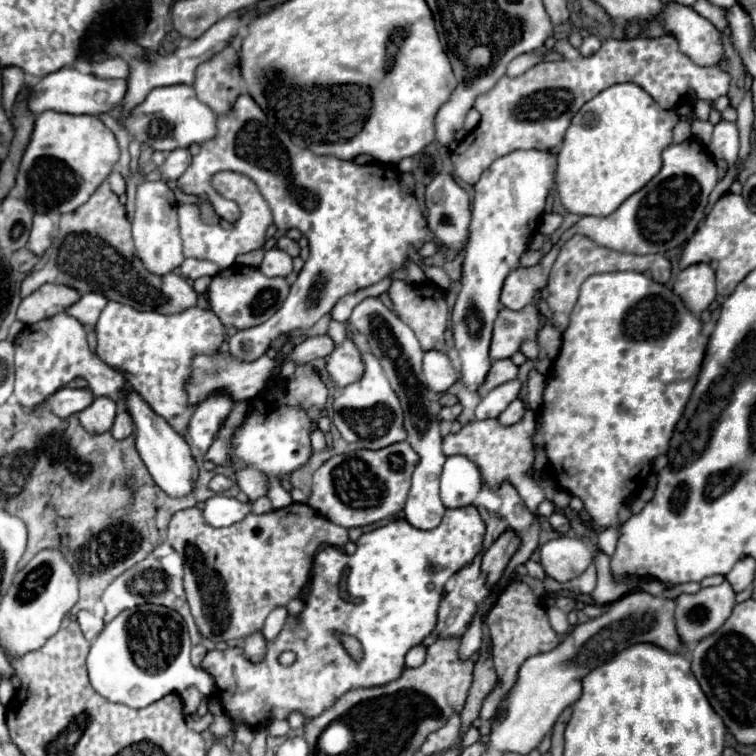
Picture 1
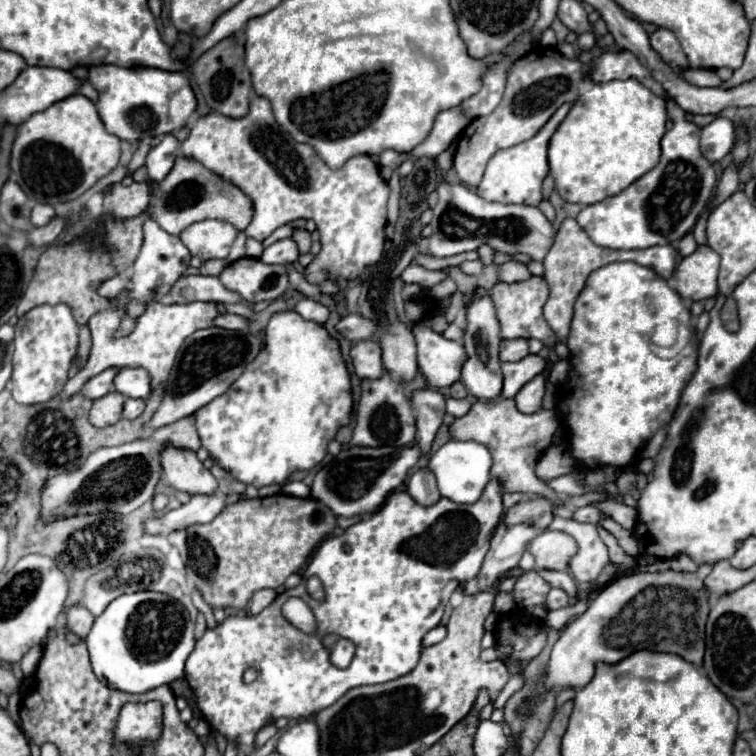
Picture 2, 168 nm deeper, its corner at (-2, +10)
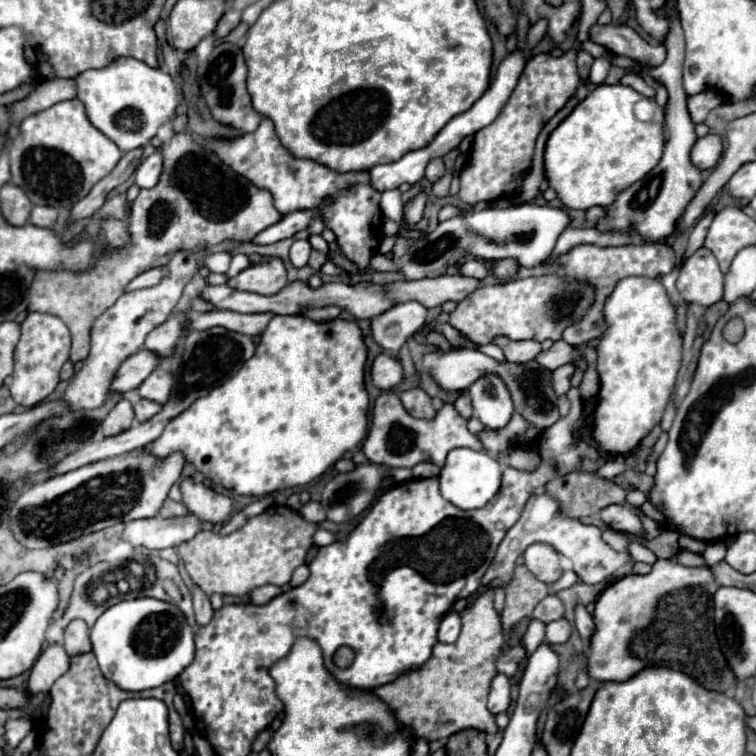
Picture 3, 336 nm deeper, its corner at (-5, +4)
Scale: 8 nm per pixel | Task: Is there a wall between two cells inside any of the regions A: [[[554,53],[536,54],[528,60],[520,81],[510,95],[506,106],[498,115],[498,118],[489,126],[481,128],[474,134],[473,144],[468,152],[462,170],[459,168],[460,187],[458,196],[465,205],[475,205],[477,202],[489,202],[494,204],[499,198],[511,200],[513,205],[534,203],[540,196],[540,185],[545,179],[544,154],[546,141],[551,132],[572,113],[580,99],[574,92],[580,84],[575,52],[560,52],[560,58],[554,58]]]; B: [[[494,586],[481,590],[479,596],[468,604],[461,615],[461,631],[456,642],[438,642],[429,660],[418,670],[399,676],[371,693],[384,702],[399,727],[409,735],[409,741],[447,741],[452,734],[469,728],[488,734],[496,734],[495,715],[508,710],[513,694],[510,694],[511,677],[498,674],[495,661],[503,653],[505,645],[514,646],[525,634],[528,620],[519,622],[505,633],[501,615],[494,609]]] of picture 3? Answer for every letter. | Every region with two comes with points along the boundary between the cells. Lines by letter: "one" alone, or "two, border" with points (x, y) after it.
A: two, border (573, 93), (537, 133), (530, 161), (516, 176), (514, 194), (510, 199)
B: two, border (498, 674), (491, 681), (486, 703), (487, 709), (494, 715)

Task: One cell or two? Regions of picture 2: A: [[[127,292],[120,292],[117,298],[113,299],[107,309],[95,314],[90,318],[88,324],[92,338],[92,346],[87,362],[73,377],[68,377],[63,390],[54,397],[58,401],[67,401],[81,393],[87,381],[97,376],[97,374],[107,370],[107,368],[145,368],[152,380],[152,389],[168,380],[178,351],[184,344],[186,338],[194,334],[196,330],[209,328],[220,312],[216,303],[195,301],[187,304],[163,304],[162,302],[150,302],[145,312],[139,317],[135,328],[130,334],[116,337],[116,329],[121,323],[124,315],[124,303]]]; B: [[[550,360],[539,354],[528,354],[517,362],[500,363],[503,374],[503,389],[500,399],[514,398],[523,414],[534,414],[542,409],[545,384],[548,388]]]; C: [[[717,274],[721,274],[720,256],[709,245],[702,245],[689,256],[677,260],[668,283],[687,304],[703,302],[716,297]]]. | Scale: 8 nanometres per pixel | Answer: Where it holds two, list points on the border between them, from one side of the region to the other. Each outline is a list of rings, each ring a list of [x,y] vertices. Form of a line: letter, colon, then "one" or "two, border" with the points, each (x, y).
A: one
B: two, border (548, 369), (535, 375), (514, 397)
C: one

